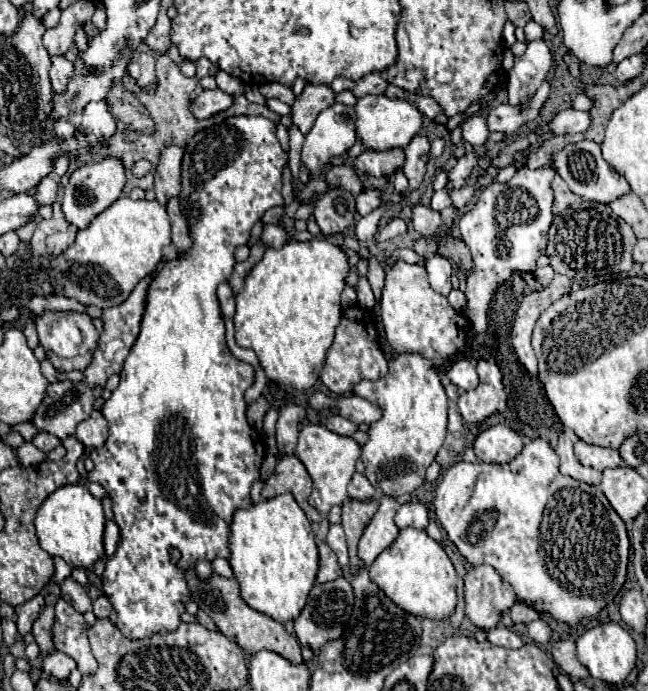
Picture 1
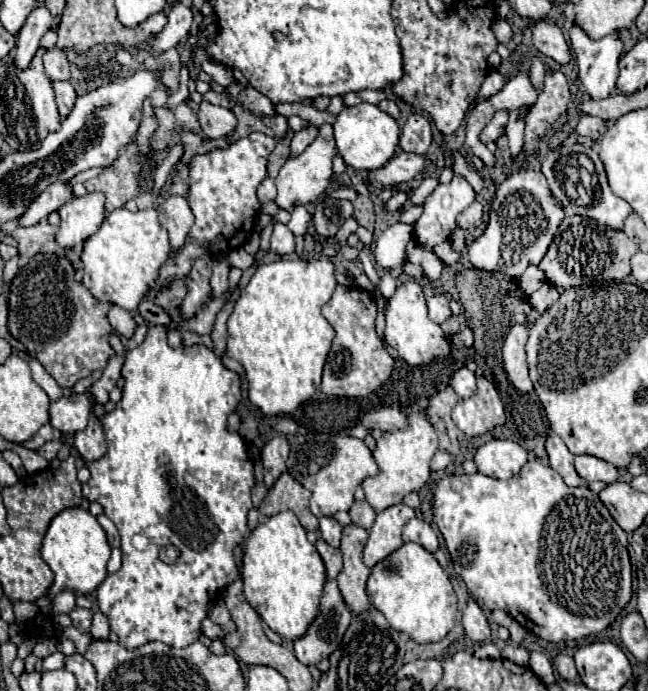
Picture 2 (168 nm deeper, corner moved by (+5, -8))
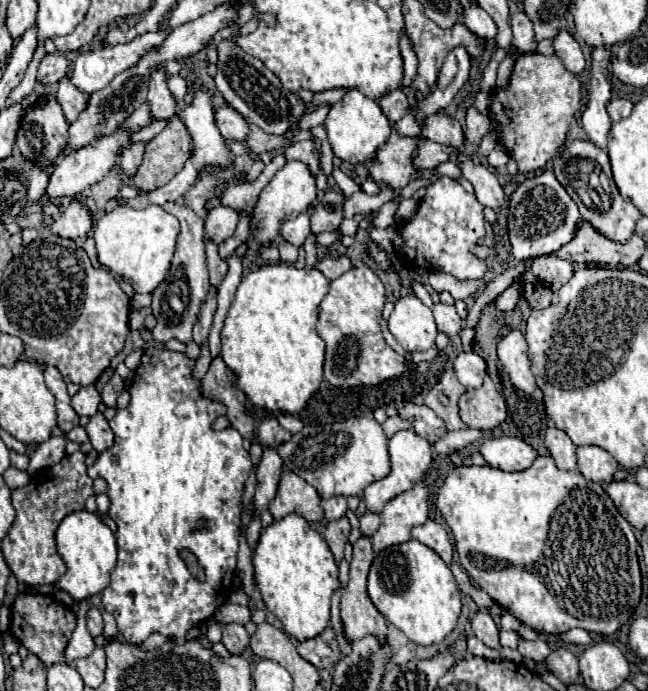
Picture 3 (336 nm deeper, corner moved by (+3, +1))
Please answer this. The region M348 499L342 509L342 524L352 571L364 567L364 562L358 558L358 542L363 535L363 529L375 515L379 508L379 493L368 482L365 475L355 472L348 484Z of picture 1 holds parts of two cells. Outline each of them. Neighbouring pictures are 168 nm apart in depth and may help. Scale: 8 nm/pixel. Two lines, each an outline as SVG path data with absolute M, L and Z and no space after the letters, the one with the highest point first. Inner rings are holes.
M355 472L352 476L350 484L348 484L348 495L359 501L367 501L367 499L376 499L380 495L374 486L368 482L365 475Z
M354 498L348 499L342 509L342 524L344 534L346 534L346 543L352 571L364 567L364 562L358 558L358 542L363 535L363 529L375 515L379 508L379 498L359 501Z

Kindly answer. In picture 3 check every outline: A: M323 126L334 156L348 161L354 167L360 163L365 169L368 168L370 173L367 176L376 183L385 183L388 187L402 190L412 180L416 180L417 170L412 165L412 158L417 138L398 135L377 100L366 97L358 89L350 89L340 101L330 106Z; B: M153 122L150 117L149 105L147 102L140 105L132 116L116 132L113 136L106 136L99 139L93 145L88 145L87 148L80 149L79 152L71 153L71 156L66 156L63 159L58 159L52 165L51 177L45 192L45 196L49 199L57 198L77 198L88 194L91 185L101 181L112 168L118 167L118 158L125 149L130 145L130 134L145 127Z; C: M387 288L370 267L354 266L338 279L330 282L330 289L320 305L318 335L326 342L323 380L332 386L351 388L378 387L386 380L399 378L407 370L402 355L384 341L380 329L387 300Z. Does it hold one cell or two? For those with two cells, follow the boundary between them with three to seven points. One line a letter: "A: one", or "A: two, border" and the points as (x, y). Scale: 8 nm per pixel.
A: two, border (392, 127), (386, 142), (377, 151), (375, 156), (364, 165)
B: one
C: one

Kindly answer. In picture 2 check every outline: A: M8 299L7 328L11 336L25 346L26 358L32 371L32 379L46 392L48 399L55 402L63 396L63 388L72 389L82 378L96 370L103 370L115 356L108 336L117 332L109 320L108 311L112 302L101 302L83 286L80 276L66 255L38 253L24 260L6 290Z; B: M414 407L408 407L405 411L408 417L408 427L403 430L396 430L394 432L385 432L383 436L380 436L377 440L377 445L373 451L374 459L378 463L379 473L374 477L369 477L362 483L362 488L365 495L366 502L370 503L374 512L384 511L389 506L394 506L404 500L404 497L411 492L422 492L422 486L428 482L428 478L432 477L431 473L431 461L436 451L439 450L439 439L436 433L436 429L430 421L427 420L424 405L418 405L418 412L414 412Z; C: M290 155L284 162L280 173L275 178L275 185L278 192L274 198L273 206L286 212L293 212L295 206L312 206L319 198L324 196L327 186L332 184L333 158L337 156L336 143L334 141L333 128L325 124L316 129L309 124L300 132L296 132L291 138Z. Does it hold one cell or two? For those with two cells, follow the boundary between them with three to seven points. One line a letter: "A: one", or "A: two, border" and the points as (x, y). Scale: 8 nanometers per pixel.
A: two, border (28, 359), (34, 358), (63, 387)
B: one
C: two, border (319, 129), (317, 135), (301, 153), (295, 157), (288, 157)

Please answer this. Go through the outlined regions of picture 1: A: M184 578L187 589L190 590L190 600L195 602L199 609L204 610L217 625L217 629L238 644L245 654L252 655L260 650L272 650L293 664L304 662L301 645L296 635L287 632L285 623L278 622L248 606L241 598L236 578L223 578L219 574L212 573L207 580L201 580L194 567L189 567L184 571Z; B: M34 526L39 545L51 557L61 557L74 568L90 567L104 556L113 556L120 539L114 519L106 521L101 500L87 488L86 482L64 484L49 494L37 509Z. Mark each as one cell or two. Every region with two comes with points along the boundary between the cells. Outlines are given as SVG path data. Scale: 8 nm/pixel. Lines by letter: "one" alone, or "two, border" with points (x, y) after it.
A: one
B: two, border (106, 521), (102, 535), (104, 554)

